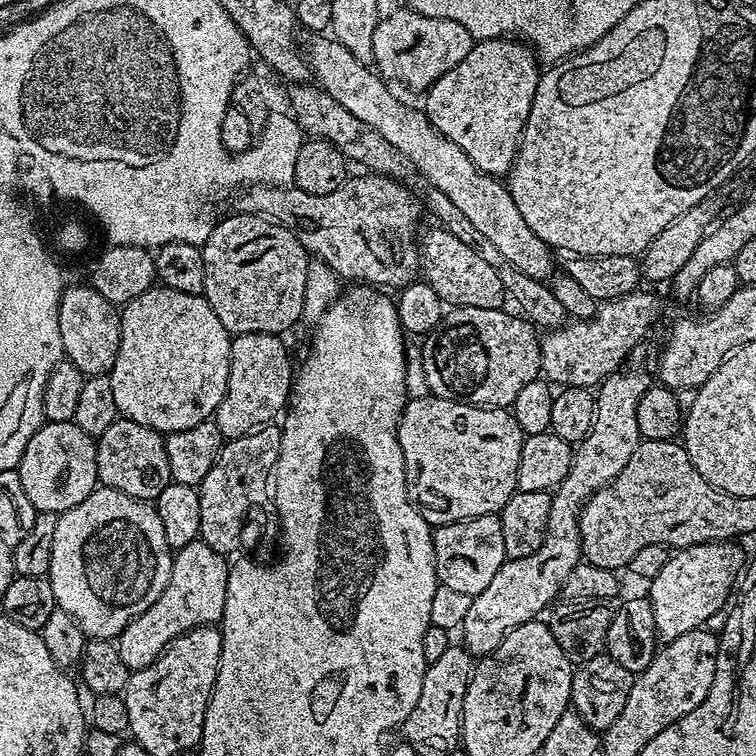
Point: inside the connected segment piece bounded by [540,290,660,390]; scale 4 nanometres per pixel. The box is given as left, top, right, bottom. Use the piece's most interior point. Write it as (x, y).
(582, 353)

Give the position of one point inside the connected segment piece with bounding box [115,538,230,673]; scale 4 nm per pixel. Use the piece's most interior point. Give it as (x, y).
(195, 595)

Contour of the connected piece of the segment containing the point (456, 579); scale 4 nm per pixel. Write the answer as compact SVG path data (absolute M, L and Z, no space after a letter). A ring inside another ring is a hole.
M496 514L439 525L433 531L432 545L437 581L471 597L482 594L490 586L506 559L506 542L502 542L502 526Z

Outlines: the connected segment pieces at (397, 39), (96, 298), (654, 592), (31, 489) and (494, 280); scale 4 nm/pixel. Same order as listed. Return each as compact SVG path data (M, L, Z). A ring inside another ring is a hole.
M401 6L397 12L383 17L374 30L374 54L372 59L385 81L397 80L408 88L426 90L446 70L454 70L462 56L470 47L470 37L466 26L450 22L450 18L426 18L414 9Z
M87 283L65 287L58 310L58 330L62 330L66 359L78 366L85 377L111 373L120 345L120 312L117 305L106 302L106 298L102 298L102 294Z
M715 540L681 548L667 557L662 570L650 580L646 589L654 610L656 634L661 641L682 638L682 634L704 627L710 614L722 611L736 584L736 575L744 568L744 552L738 545L731 540Z
M45 422L26 442L26 450L18 469L22 490L37 512L57 514L78 506L98 487L98 462L96 440L79 428L75 422Z
M435 226L419 237L423 283L429 284L445 305L465 308L478 306L482 310L501 307L506 300L502 278L466 242L454 238L443 226Z

